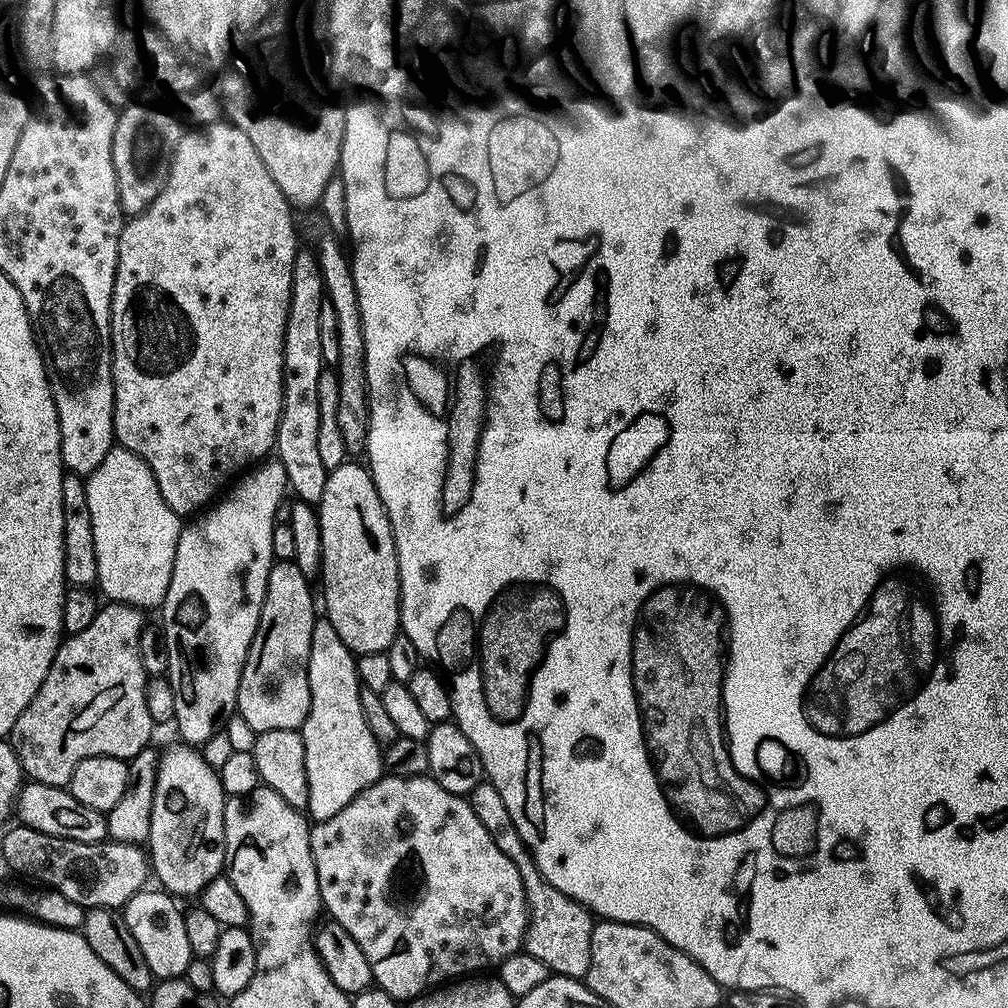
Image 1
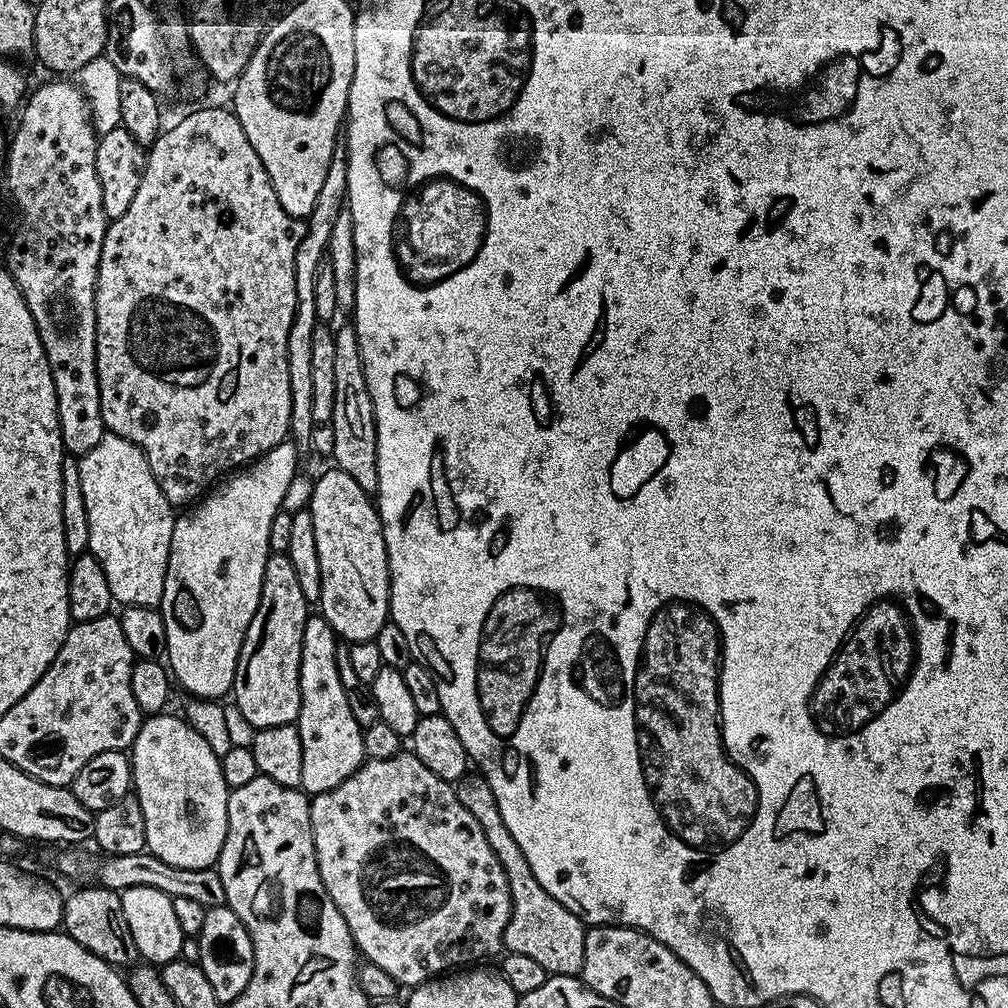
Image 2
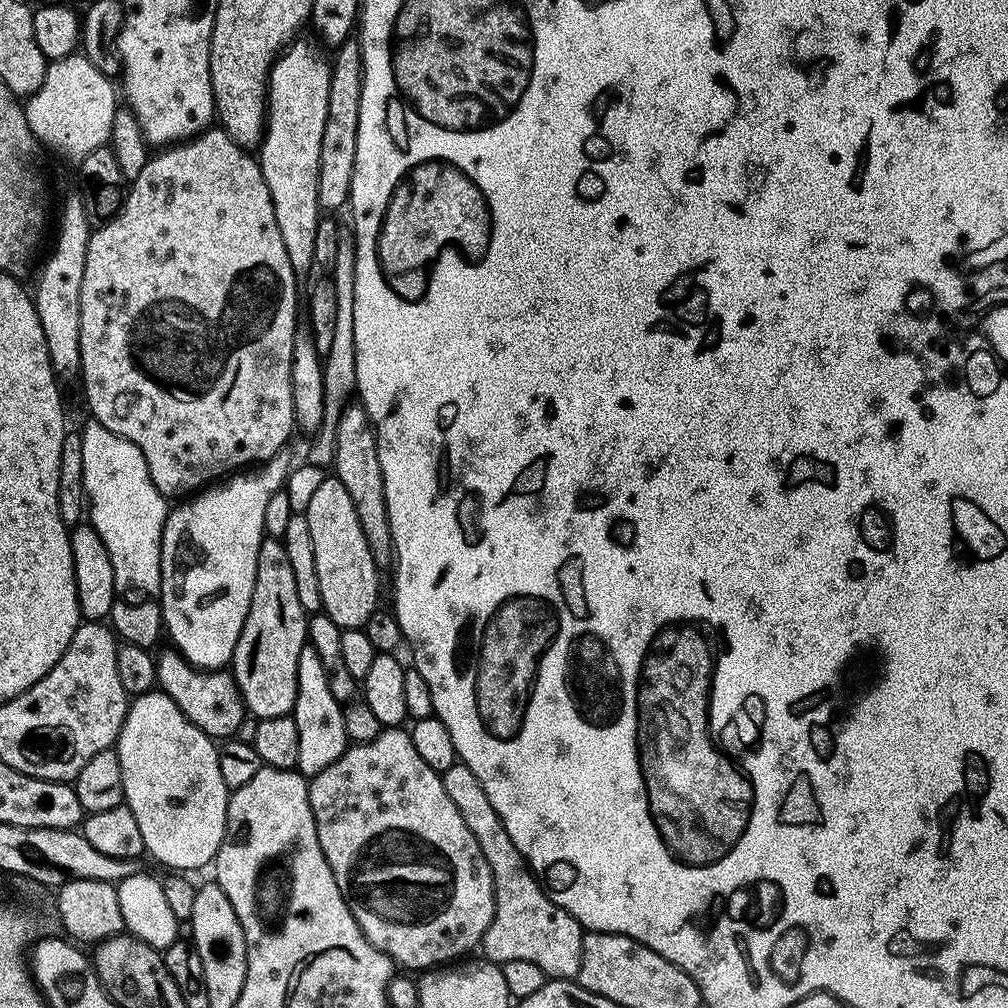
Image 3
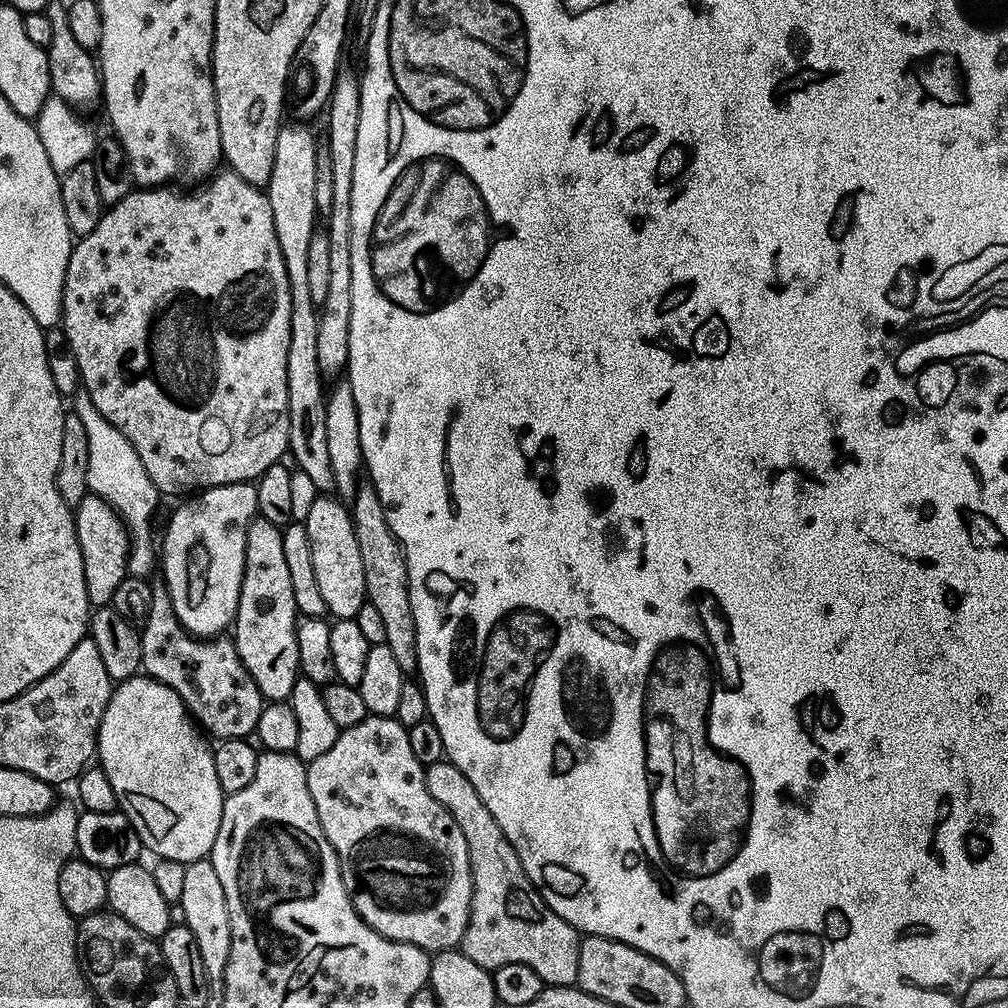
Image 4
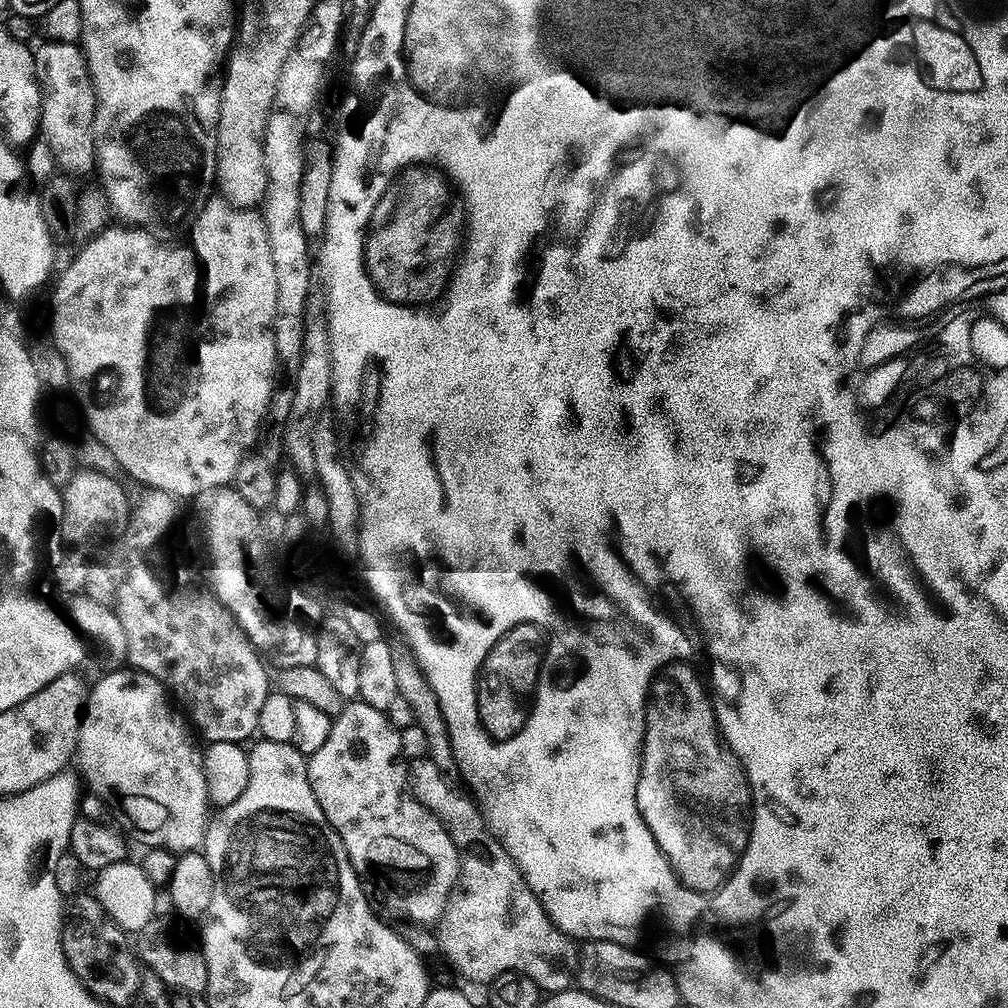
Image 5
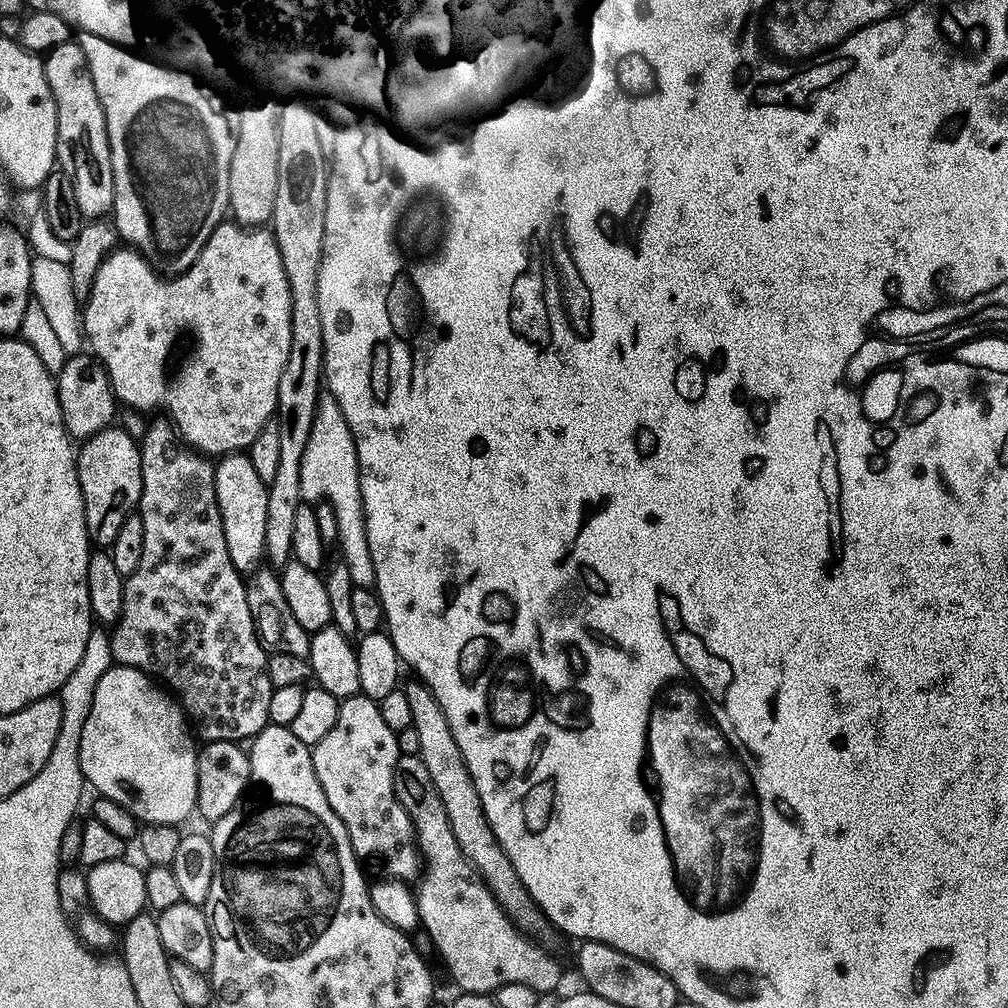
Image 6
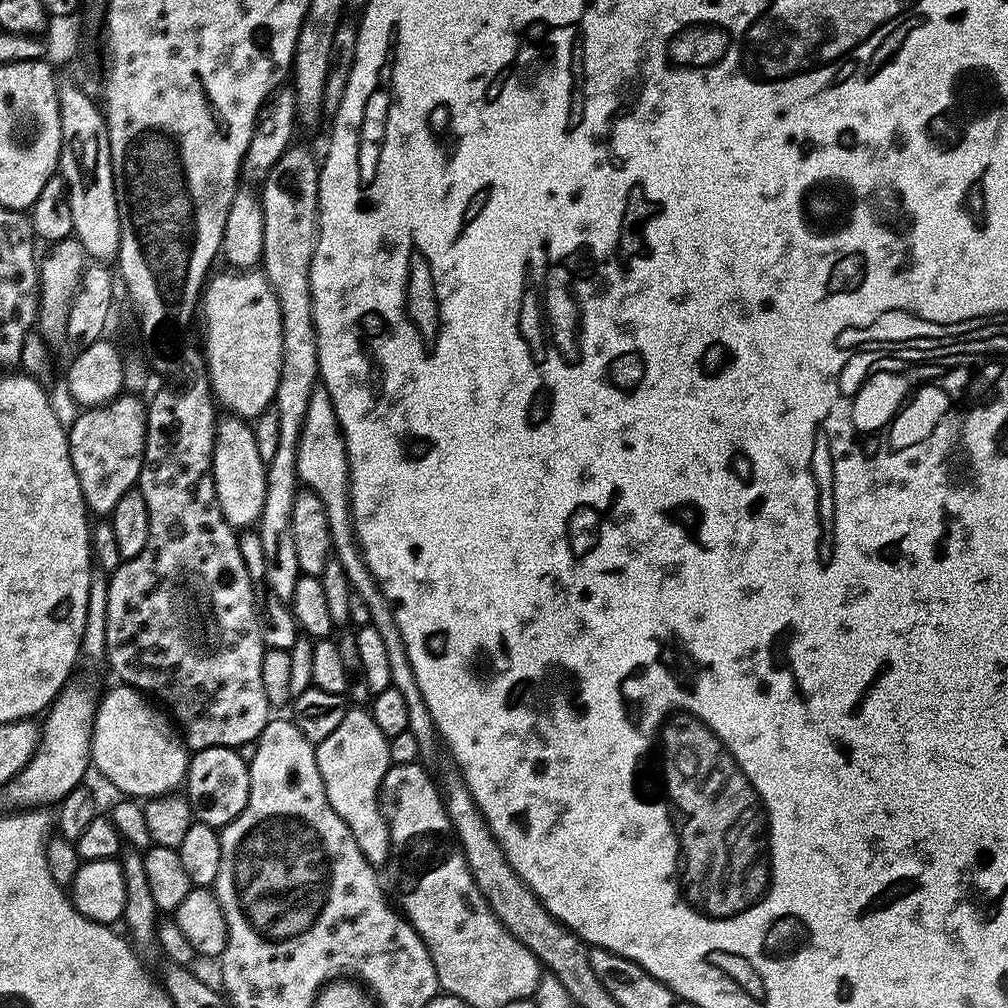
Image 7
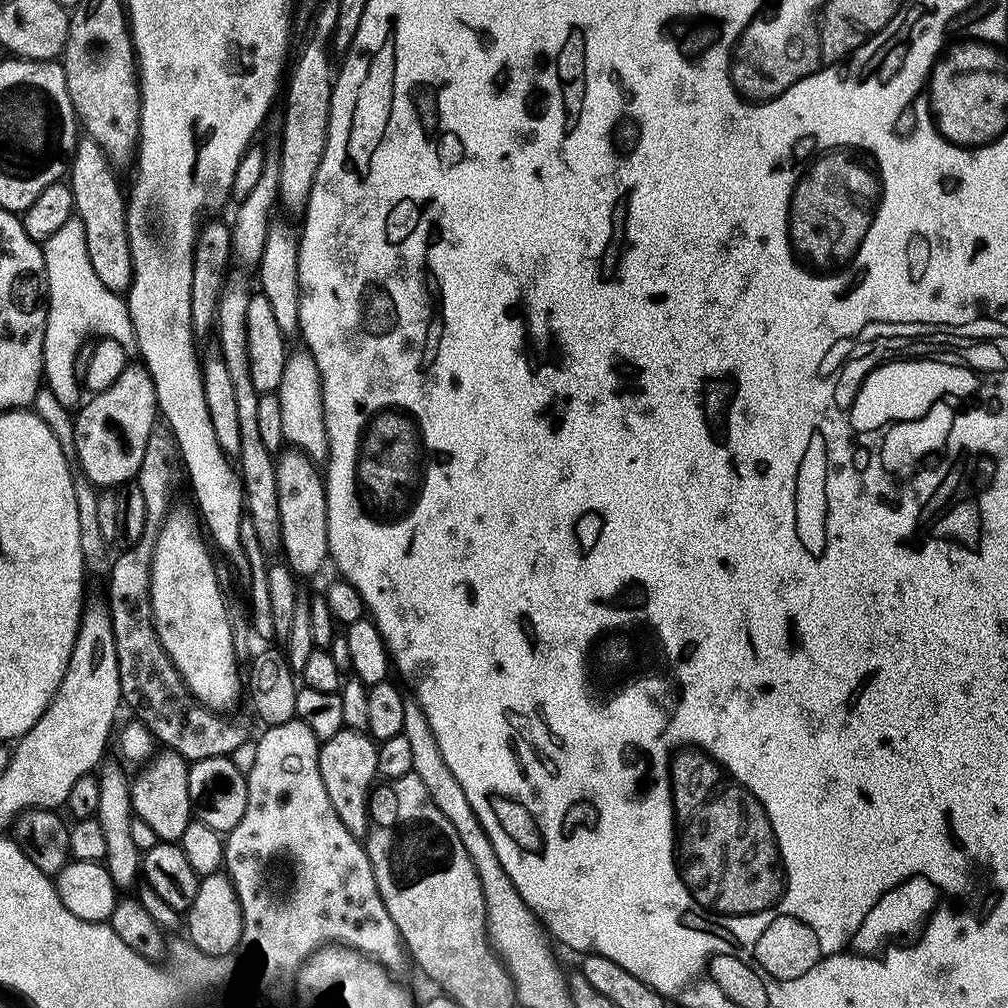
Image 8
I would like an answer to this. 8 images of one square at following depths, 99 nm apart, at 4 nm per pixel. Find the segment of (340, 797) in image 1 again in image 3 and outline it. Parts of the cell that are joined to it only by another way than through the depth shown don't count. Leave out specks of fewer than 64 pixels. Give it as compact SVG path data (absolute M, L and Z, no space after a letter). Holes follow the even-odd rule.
M305 646L298 658L298 690L291 716L298 726L298 762L296 768L301 776L316 776L330 762L338 762L338 758L348 749L349 738L346 734L344 708L335 700L330 690L328 671L323 666L319 654L311 646Z

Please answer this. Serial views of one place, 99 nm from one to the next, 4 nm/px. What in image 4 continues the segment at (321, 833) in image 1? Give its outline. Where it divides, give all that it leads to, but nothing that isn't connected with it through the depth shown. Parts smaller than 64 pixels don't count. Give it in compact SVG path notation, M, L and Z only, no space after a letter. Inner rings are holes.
M369 714L365 720L358 722L358 726L350 726L343 729L338 738L334 742L334 746L330 746L330 750L326 750L326 754L322 754L318 758L307 761L306 764L308 773L306 774L306 786L310 786L310 798L314 798L314 810L318 810L318 822L322 822L322 830L326 834L326 838L330 838L330 846L334 846L334 850L338 854L340 859L340 869L344 875L345 881L353 882L352 880L360 880L360 884L368 892L373 892L380 900L359 900L355 901L356 913L359 914L363 920L369 924L369 926L378 934L382 934L387 940L397 940L403 944L413 944L418 946L422 951L429 954L435 954L438 952L447 952L455 949L457 945L463 941L464 931L468 928L468 919L470 918L470 912L472 910L472 863L470 862L470 850L466 846L466 834L462 834L462 826L458 826L458 822L454 822L454 818L450 814L450 810L446 810L446 806L442 806L442 802L437 802L433 795L430 794L430 790L426 788L426 774L424 773L425 764L418 762L418 758L414 758L414 750L410 747L410 738L408 737L408 730L399 724L395 718L390 716L373 716Z

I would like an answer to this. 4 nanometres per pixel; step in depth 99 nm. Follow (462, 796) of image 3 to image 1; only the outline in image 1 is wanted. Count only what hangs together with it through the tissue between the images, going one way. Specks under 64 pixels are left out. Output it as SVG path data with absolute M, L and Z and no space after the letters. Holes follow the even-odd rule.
M481 782L467 797L468 804L478 814L478 822L486 826L490 838L494 838L494 846L518 866L518 874L522 878L522 886L528 903L528 931L524 934L523 951L534 954L557 976L584 978L590 966L590 938L594 917L583 904L571 900L566 894L554 890L546 878L538 870L532 853L522 842L514 822L510 818L510 810L506 810L506 802L502 802L502 794L493 784Z

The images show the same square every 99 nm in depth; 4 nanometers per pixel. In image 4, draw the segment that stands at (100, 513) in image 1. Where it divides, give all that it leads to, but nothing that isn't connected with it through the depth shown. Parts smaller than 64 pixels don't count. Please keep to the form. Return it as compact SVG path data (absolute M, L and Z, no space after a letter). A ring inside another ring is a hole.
M77 387L70 408L82 418L82 427L86 429L86 439L90 442L90 462L86 466L89 493L98 500L105 500L124 521L124 527L130 533L128 571L133 576L147 577L152 568L152 515L162 494L154 486L150 474L146 474L146 466L142 466L135 446L122 430L118 430L118 426L110 426L110 422L102 418L84 387Z

